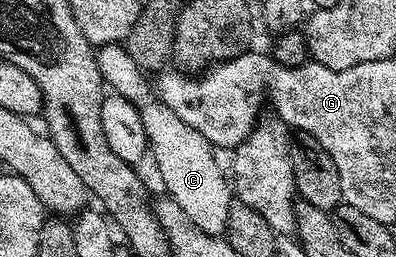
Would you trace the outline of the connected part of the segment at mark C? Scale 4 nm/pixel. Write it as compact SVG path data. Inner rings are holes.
M122 44L102 45L96 54L102 82L112 92L123 95L139 109L149 143L148 152L162 172L168 196L179 203L184 214L205 234L222 236L226 229L227 211L233 200L233 191L226 174L224 177L215 159L217 153L214 146L201 132L195 131L179 119L166 104L158 101L154 88L144 79L144 72L126 54Z

